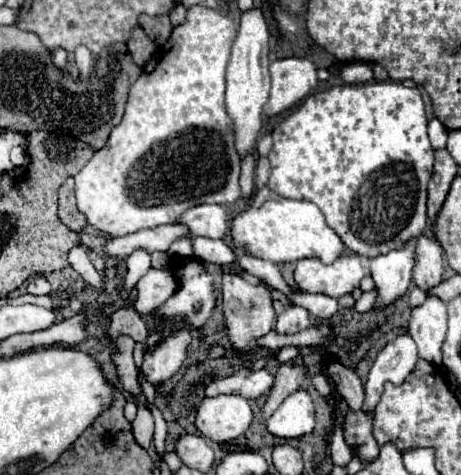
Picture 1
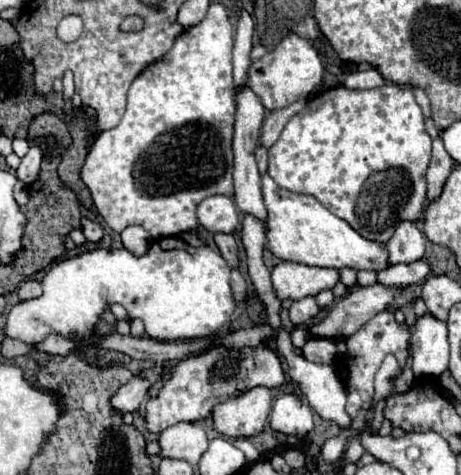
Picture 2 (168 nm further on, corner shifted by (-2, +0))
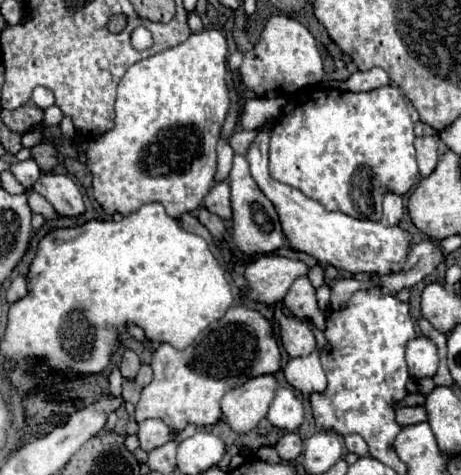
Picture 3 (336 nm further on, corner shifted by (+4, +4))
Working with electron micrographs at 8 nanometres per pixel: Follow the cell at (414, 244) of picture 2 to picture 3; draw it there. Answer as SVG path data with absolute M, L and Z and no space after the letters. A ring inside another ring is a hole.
M388 191L388 193L384 195L382 207L384 207L382 223L384 223L384 225L398 225L400 219L402 219L402 209L404 209L402 197L396 195L396 193L392 193L392 191Z

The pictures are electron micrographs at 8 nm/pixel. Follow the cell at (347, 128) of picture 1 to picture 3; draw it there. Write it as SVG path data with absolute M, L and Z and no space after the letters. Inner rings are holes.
M386 85L368 93L350 93L350 91L340 91L340 89L312 89L312 91L300 91L294 93L292 97L288 97L288 103L284 105L280 117L276 119L274 127L272 127L272 137L270 137L270 175L280 181L286 183L294 189L300 189L306 197L318 201L324 205L324 209L328 211L342 211L346 215L352 215L356 219L372 219L372 221L380 221L382 219L382 199L388 191L394 191L398 195L404 195L406 191L410 191L410 187L416 183L418 179L418 165L416 165L416 149L414 149L414 125L404 101L404 95L400 93L398 87L394 85Z

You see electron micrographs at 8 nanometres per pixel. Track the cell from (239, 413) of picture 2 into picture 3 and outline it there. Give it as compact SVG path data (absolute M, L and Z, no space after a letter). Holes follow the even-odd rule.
M260 375L222 397L222 413L236 433L252 431L266 417L276 393L276 377Z

